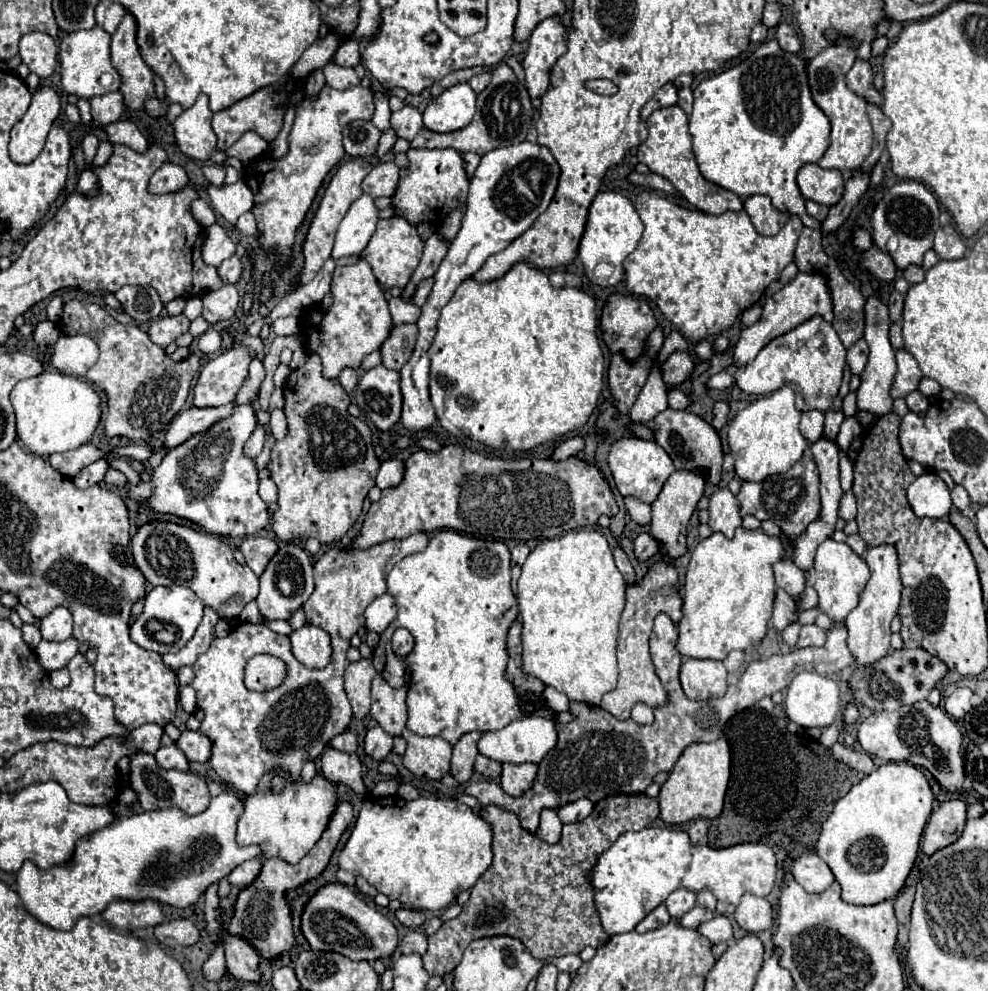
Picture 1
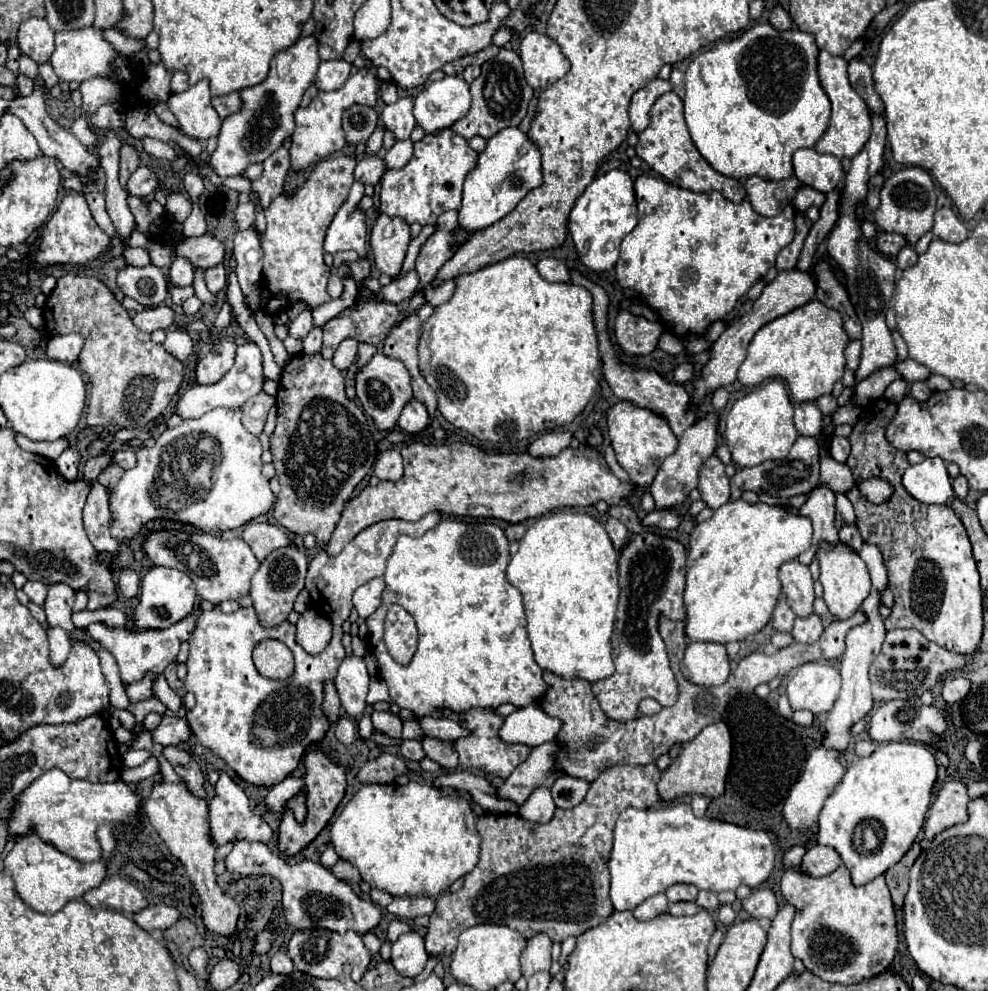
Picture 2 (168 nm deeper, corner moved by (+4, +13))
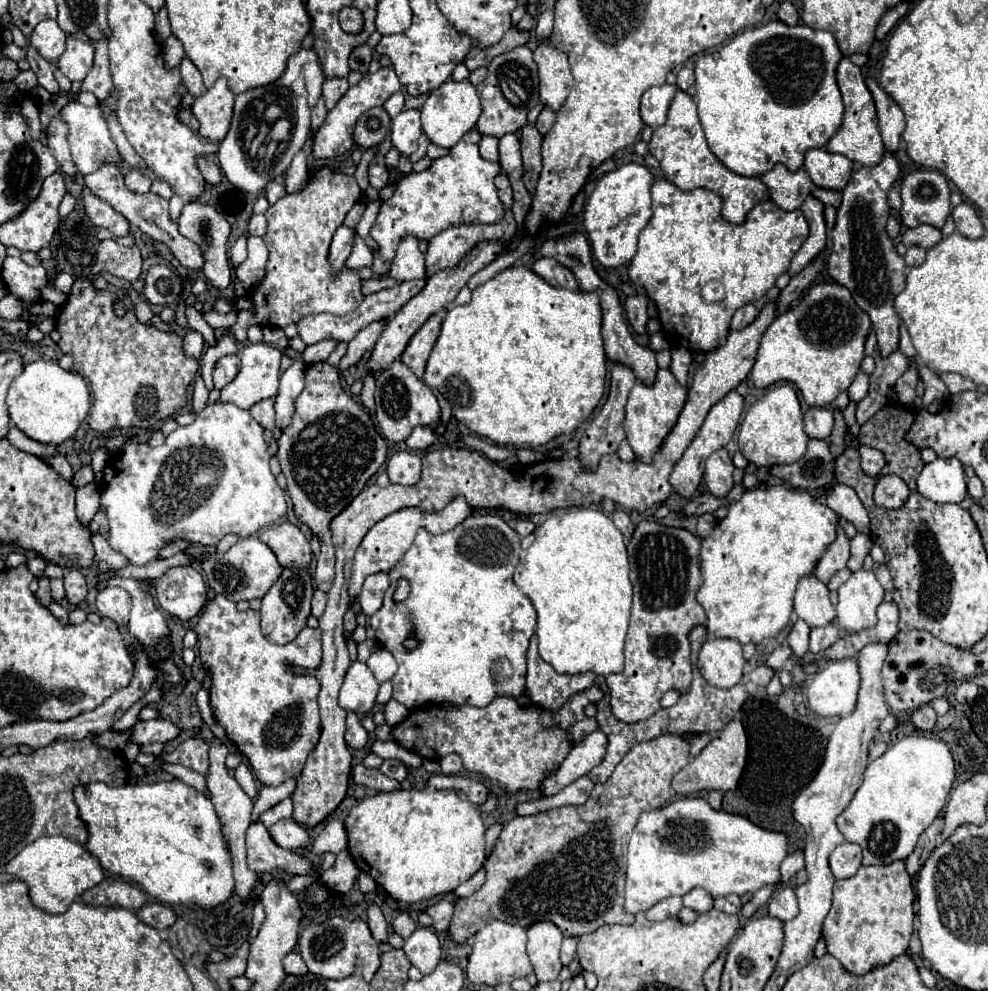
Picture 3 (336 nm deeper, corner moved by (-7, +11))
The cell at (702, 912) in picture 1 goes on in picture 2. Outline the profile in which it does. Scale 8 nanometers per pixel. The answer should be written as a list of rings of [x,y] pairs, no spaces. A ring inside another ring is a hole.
[[[682,901],[682,903],[672,903],[670,909],[668,909],[668,913],[680,917],[680,915],[694,915],[694,913],[698,913],[698,909],[700,907],[696,903],[684,903]]]

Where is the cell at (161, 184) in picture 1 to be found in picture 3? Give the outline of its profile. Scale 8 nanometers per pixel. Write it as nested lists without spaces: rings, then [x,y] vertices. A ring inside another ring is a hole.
[[[133,169],[133,171],[129,171],[127,175],[125,175],[125,185],[127,185],[127,189],[131,189],[133,193],[139,193],[139,195],[145,195],[145,193],[149,193],[151,191],[151,177],[147,177],[145,173],[141,173],[141,171],[137,171],[137,169]]]

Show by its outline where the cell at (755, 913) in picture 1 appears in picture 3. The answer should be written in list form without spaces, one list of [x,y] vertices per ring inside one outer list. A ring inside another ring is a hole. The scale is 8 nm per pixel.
[[[785,885],[785,887],[779,887],[773,897],[769,899],[767,903],[767,909],[769,909],[769,915],[779,919],[779,921],[789,921],[797,915],[797,897],[795,897],[795,891]]]

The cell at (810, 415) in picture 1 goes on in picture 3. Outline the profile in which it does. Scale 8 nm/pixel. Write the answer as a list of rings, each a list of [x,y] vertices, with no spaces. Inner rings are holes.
[[[811,407],[805,413],[805,433],[813,439],[827,439],[833,429],[833,413],[827,407]]]

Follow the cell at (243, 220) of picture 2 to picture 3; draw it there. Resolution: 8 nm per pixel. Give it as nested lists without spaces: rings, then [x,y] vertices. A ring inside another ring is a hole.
[[[253,213],[251,219],[249,219],[249,235],[263,235],[265,233],[265,227],[267,227],[265,215]]]

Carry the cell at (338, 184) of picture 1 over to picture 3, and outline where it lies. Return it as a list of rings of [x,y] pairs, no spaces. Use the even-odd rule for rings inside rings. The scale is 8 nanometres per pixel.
[[[321,167],[317,173],[313,173],[303,191],[285,195],[267,209],[267,231],[263,235],[263,241],[271,251],[267,273],[259,287],[251,291],[255,309],[241,311],[237,323],[231,327],[237,341],[247,341],[249,325],[265,327],[271,323],[283,329],[289,323],[297,323],[305,315],[313,313],[347,315],[363,301],[365,295],[361,291],[359,273],[355,269],[335,271],[327,261],[329,245],[337,227],[359,199],[361,189],[353,175],[343,175],[331,167]]]

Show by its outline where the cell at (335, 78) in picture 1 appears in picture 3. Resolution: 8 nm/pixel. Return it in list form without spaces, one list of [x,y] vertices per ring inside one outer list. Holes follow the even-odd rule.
[[[341,77],[327,79],[327,81],[323,83],[323,99],[325,99],[327,107],[331,109],[331,107],[337,103],[337,99],[343,97],[343,93],[345,93],[347,89],[349,89],[347,79],[341,79]]]

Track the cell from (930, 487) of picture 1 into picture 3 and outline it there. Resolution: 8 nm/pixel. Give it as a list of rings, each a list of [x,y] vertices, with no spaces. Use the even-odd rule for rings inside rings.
[[[935,459],[925,465],[917,479],[917,489],[923,497],[935,503],[961,503],[967,495],[965,471],[959,459]]]

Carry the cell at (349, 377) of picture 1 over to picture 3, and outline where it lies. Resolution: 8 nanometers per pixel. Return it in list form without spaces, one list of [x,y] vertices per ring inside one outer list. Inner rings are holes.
[[[375,321],[375,323],[367,325],[365,329],[361,329],[361,331],[349,341],[347,355],[341,359],[339,369],[345,371],[345,369],[349,369],[351,365],[357,365],[357,363],[365,357],[365,353],[369,353],[369,351],[375,347],[377,339],[381,337],[383,327],[385,327],[385,321]]]

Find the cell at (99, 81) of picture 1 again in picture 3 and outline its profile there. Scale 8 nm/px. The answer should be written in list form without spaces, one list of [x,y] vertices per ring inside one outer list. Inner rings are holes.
[[[67,37],[67,49],[59,57],[57,67],[71,81],[83,81],[93,67],[93,57],[95,57],[95,47],[91,43]]]

